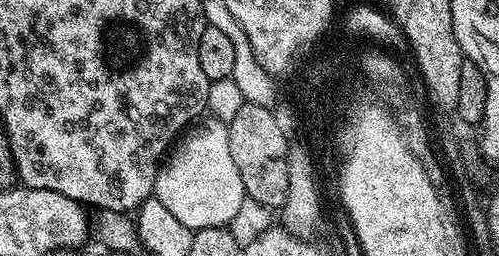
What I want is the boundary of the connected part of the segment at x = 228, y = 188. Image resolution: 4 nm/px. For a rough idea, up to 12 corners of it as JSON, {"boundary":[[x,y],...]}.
{"boundary":[[225,121],[197,123],[156,171],[187,228],[231,225],[246,197]]}

